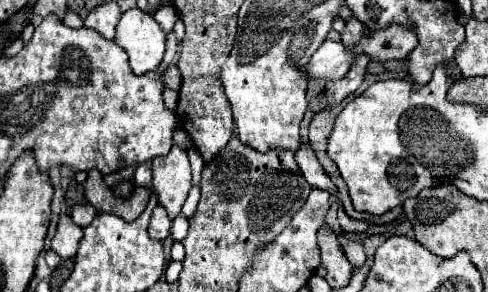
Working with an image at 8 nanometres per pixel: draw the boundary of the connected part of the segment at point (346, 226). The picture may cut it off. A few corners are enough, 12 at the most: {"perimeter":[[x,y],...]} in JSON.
{"perimeter":[[338,211],[342,231],[364,233],[366,221],[354,221],[344,211]]}

